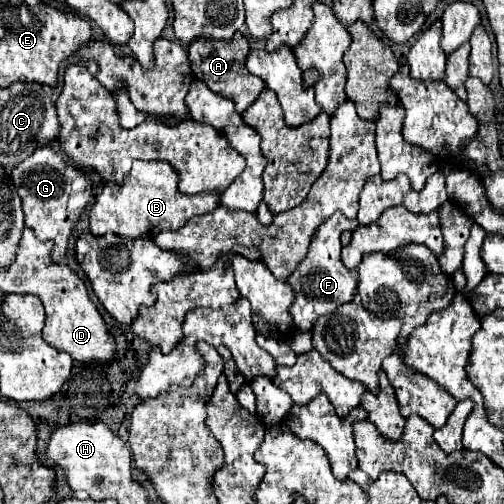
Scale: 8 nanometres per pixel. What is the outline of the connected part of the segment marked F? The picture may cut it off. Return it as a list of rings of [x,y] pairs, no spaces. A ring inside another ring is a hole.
[[[333,213],[333,217],[325,219],[315,235],[311,237],[311,245],[309,245],[309,253],[305,255],[305,259],[301,261],[301,265],[297,265],[297,269],[293,271],[293,275],[287,279],[297,297],[291,305],[291,315],[293,315],[293,323],[299,331],[309,331],[313,327],[313,323],[327,313],[333,313],[339,305],[353,301],[353,297],[357,295],[357,273],[345,269],[345,265],[341,263],[341,233],[343,231],[353,231],[359,223],[353,219],[347,219],[343,213]]]

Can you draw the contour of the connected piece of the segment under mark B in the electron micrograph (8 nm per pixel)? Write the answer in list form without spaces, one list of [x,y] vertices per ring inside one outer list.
[[[133,161],[123,183],[107,183],[91,209],[91,235],[103,237],[115,233],[119,237],[155,237],[161,231],[177,231],[191,217],[213,211],[219,205],[219,191],[183,195],[177,187],[179,175],[167,161]]]

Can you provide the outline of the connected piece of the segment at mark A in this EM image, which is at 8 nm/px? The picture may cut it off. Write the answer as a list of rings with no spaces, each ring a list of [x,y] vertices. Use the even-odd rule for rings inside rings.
[[[237,33],[229,43],[205,39],[205,41],[193,41],[193,45],[189,45],[189,61],[191,61],[191,69],[193,69],[195,77],[201,79],[211,91],[215,91],[223,97],[229,97],[235,103],[237,113],[243,113],[265,89],[265,83],[261,79],[257,79],[255,75],[251,75],[245,67],[245,59],[247,59],[249,51],[251,51],[249,41],[241,33]]]

